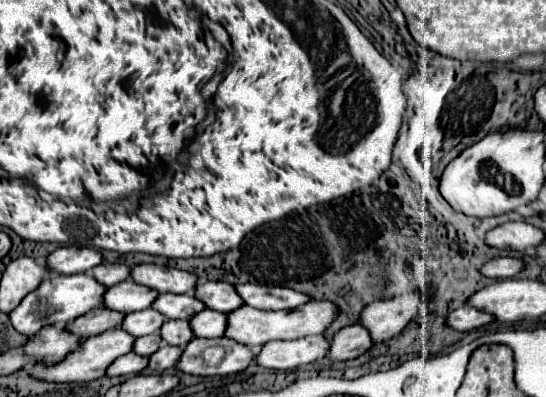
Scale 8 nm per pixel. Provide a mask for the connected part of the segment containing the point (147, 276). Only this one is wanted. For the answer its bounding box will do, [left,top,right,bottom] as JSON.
[130,264,198,294]

